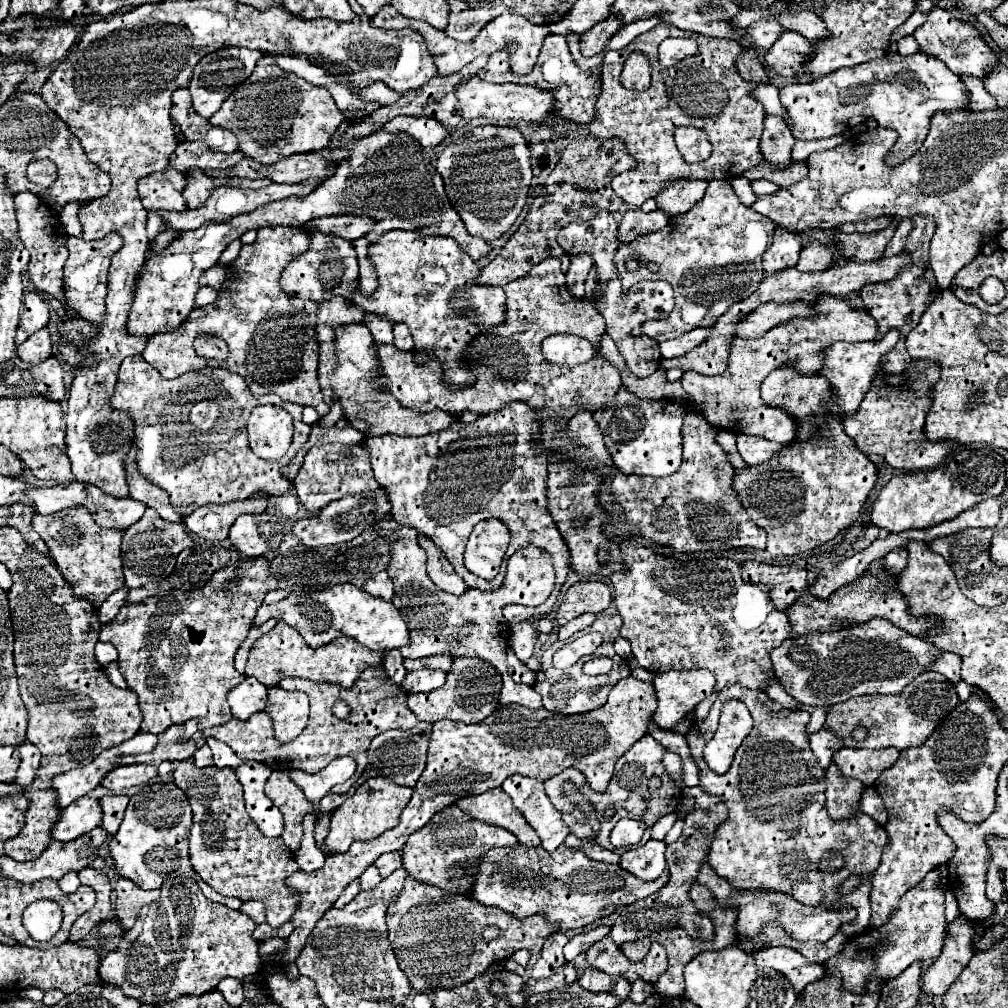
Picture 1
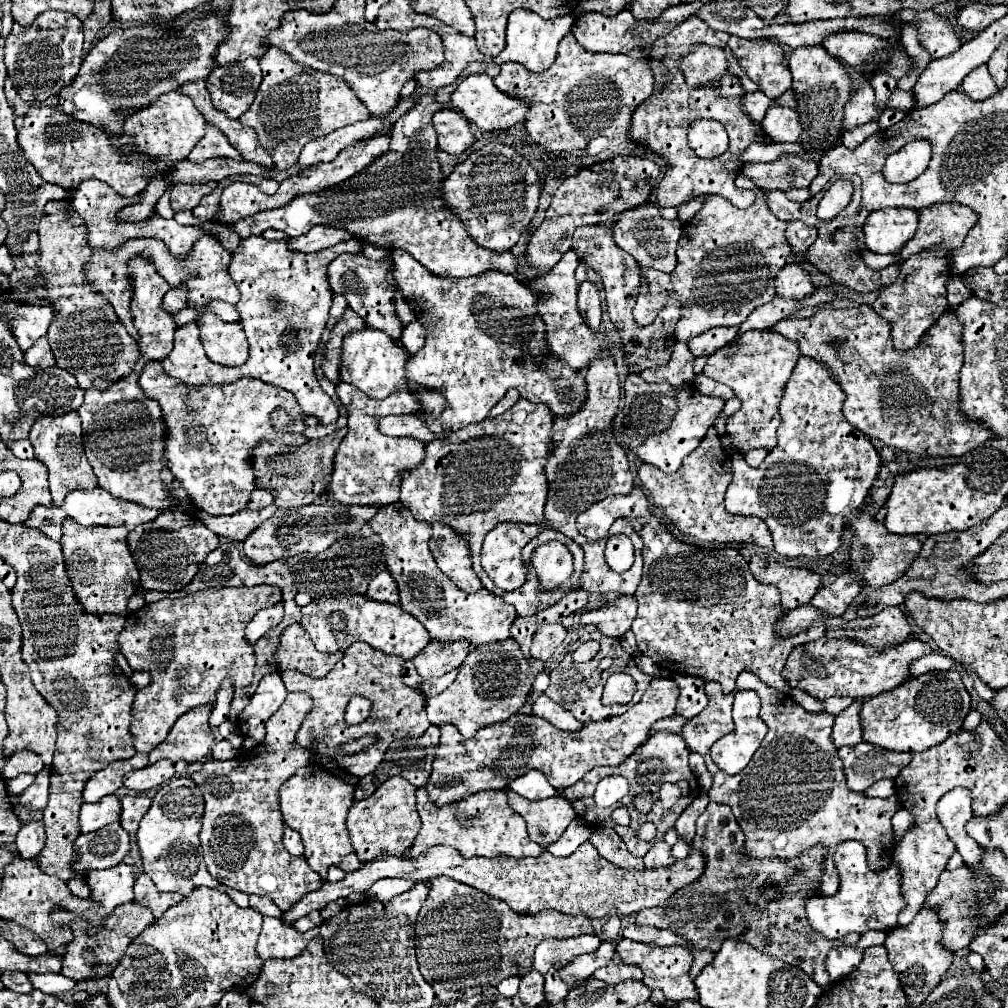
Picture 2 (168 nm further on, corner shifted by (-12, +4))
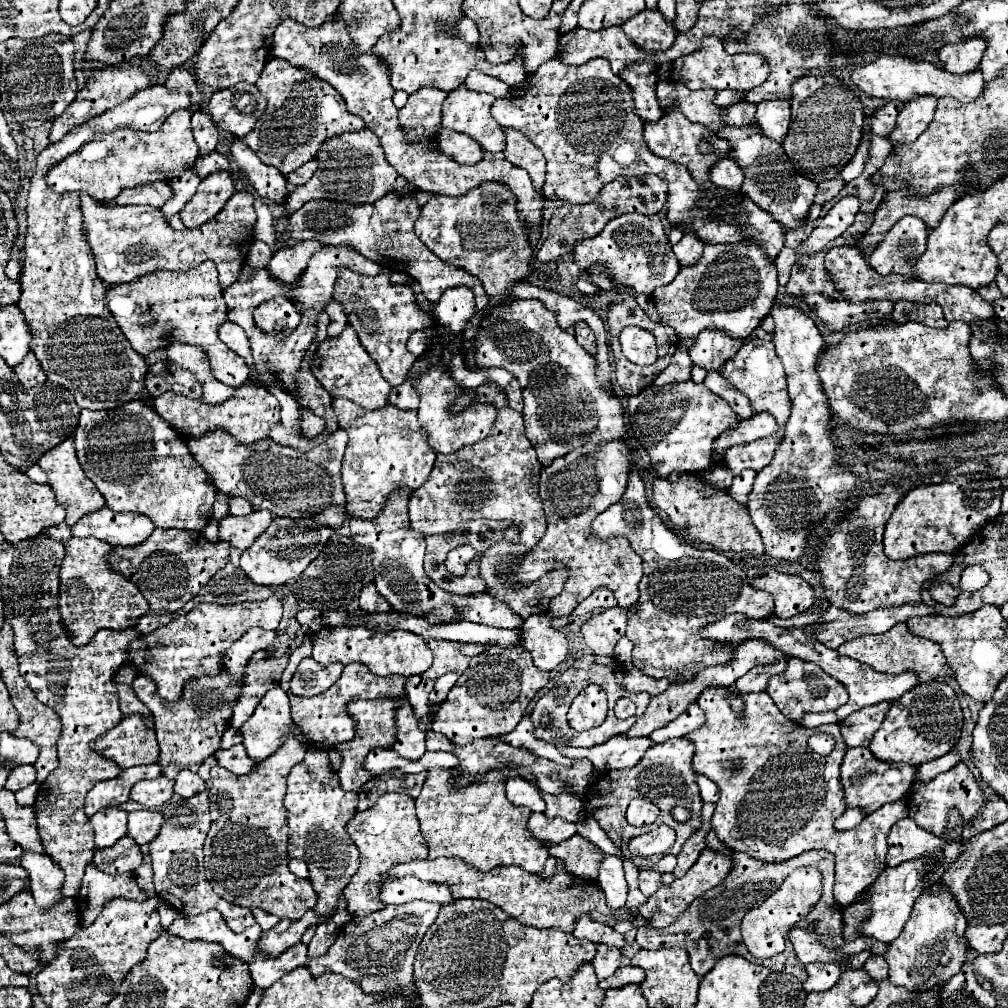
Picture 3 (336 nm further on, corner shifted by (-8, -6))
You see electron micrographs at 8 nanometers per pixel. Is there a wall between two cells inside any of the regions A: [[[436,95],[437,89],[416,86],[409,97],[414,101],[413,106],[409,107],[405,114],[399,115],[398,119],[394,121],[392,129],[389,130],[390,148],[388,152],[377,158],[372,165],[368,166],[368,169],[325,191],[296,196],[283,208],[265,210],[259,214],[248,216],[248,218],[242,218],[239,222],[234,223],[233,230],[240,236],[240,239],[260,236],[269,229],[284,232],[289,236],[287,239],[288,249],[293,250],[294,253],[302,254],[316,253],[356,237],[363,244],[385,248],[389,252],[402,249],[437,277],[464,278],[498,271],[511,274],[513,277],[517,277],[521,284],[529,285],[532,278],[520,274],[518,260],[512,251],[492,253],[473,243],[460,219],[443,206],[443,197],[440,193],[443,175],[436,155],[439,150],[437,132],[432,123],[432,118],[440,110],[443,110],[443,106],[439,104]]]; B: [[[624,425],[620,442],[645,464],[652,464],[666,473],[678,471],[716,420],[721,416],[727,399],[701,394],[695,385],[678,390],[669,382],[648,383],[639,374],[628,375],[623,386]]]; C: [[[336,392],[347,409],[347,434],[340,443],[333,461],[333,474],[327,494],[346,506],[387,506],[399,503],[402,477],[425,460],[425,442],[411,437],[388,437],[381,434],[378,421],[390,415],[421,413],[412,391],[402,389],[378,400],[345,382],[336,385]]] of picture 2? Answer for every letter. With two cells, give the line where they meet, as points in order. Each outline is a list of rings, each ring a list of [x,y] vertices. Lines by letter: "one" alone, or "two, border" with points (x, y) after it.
A: two, border (353, 236), (343, 229), (316, 224), (306, 233), (289, 238)
B: one
C: one

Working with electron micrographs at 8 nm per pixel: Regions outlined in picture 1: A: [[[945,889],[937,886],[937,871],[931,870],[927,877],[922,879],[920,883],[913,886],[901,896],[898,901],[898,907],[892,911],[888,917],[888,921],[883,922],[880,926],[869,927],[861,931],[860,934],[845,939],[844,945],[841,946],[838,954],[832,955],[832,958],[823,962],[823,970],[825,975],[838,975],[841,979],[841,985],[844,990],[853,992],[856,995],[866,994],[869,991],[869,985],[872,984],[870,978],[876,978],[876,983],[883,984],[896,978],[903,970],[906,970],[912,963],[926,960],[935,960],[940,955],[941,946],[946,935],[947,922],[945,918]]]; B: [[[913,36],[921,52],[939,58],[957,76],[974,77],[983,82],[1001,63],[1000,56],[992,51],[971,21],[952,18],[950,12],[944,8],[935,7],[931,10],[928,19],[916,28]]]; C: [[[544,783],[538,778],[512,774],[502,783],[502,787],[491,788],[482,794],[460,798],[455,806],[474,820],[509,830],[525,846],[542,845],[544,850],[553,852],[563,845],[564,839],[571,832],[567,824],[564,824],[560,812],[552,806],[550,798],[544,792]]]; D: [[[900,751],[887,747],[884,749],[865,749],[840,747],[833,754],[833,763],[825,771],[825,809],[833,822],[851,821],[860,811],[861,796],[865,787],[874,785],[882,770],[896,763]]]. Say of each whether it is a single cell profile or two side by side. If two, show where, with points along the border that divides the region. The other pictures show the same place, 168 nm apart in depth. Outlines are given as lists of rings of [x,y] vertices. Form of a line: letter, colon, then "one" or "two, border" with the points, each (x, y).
A: one
B: one
C: two, border (501, 787), (511, 800), (513, 807), (537, 833), (541, 844)
D: two, border (833, 763), (843, 773), (857, 778), (864, 787)

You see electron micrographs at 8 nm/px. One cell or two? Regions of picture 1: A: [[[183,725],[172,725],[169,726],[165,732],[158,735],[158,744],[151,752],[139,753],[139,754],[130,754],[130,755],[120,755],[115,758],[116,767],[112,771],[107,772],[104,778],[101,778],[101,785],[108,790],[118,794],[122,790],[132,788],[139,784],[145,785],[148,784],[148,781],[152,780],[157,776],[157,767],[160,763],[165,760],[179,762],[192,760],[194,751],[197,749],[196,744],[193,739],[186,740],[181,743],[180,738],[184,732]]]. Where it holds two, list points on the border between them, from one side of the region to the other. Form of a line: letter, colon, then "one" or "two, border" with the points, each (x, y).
A: two, border (116, 765), (149, 763), (156, 767)

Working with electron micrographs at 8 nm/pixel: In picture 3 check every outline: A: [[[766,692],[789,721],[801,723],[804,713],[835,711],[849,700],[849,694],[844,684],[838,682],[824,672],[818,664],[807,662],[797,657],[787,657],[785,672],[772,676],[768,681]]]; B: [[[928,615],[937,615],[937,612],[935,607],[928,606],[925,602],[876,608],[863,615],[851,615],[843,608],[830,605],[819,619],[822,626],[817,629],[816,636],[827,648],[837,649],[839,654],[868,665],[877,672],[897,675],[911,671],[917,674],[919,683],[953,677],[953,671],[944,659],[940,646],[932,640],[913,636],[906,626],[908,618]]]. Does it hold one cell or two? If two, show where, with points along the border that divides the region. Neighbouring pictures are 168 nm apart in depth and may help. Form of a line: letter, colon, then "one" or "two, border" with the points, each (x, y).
A: one
B: two, border (904, 623), (896, 622), (881, 633), (859, 635), (844, 642), (837, 649)

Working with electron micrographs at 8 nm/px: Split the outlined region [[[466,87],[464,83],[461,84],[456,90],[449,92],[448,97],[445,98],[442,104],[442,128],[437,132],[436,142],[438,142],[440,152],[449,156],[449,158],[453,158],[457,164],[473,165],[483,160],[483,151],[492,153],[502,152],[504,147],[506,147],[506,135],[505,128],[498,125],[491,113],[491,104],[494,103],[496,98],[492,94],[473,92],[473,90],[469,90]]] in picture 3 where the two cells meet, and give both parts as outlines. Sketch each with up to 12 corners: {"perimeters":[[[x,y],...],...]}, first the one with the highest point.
{"perimeters":[[[463,83],[442,104],[442,127],[502,152],[505,128],[491,113],[492,94]],[[451,128],[436,135],[438,149],[457,164],[483,160],[476,140]]]}

